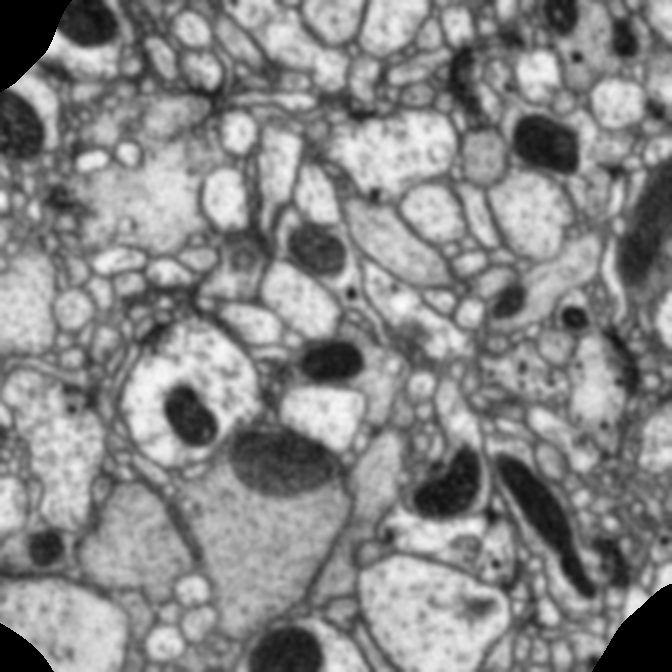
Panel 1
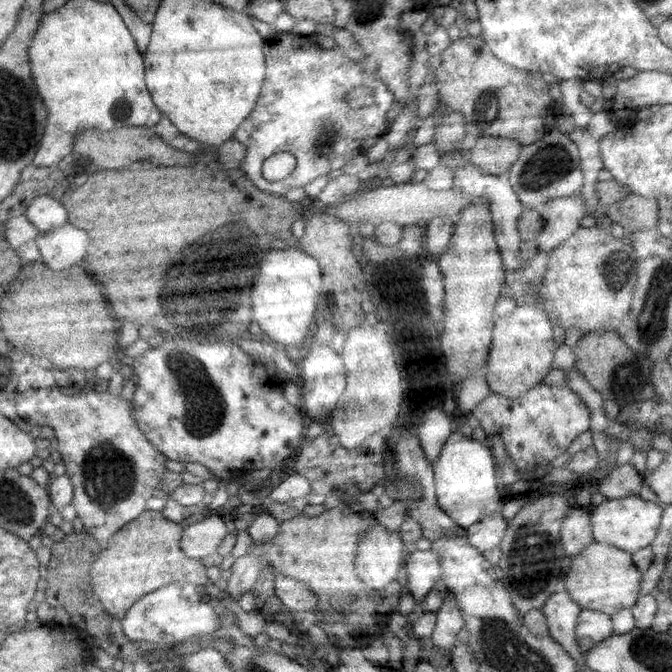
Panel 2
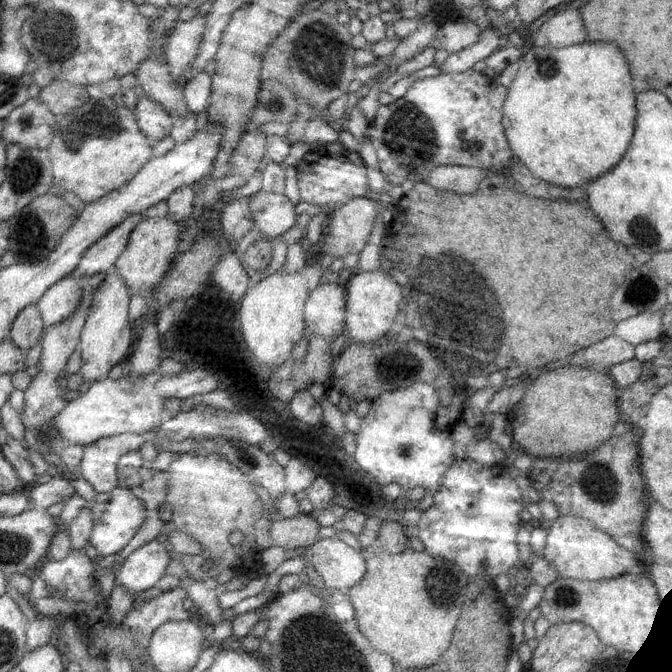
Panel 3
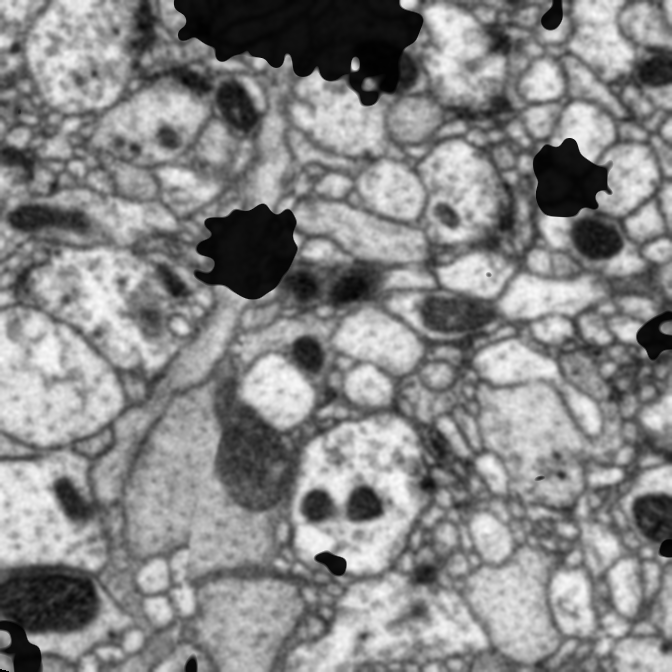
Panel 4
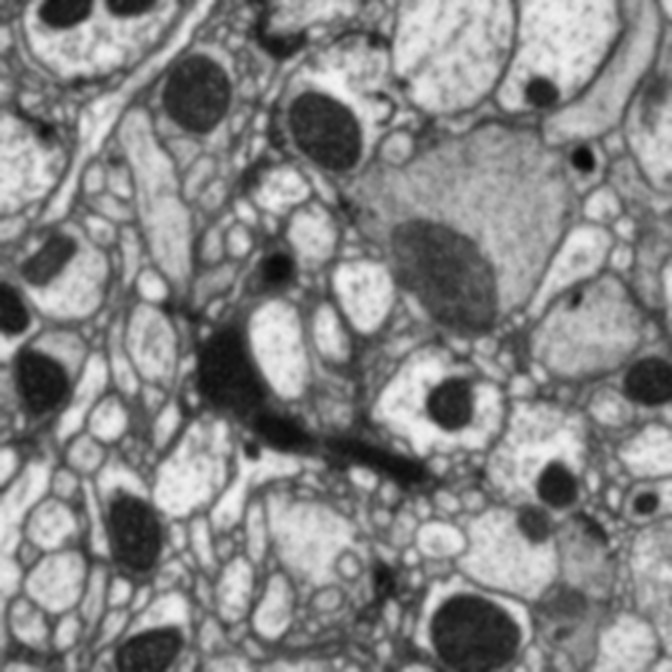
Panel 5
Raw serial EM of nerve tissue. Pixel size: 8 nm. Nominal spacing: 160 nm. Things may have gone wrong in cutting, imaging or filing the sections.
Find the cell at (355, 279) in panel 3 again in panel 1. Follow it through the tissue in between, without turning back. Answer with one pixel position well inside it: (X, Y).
(328, 416)

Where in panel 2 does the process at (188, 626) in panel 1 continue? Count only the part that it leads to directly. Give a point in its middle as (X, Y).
(47, 213)

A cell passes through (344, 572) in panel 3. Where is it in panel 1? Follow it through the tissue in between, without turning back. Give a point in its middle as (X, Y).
(74, 308)

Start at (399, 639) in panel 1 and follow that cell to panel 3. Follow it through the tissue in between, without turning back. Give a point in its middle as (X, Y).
(567, 111)

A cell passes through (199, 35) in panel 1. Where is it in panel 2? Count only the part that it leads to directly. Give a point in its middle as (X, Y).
(449, 622)

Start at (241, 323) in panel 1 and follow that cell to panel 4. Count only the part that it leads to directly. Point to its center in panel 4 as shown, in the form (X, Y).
(365, 386)

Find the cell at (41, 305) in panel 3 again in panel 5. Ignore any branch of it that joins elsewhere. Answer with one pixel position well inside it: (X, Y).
(112, 417)

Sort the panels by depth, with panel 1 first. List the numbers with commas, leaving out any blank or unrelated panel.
1, 4, 2, 5, 3

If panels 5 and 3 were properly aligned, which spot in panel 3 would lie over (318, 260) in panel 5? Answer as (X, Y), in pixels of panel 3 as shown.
(350, 260)

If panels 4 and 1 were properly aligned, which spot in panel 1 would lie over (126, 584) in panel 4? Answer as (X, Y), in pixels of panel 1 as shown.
(217, 652)

